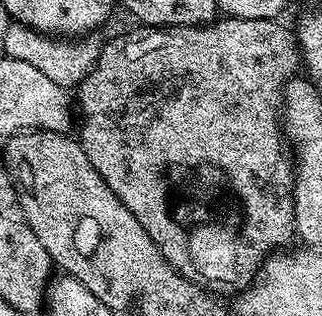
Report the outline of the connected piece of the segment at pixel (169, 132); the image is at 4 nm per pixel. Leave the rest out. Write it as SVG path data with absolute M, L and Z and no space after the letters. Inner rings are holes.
M228 16L218 17L208 26L147 26L138 25L138 30L129 30L118 38L101 46L101 54L93 71L89 73L75 90L75 102L79 107L79 141L83 152L87 152L87 160L95 164L95 172L107 180L107 188L119 196L119 200L131 210L131 216L143 224L147 236L155 240L155 244L169 259L170 264L180 272L188 282L196 282L198 286L218 295L230 296L253 285L257 271L270 254L280 251L294 241L295 227L293 224L293 184L295 181L295 162L287 149L281 125L281 108L283 95L291 80L298 77L302 69L301 48L297 45L297 35L292 29L284 26L284 21L276 18L267 20L239 20ZM197 177L206 178L215 185L225 185L235 197L241 201L245 215L241 218L241 226L233 218L220 218L217 210L209 202L204 202L197 195L197 190L189 186Z

